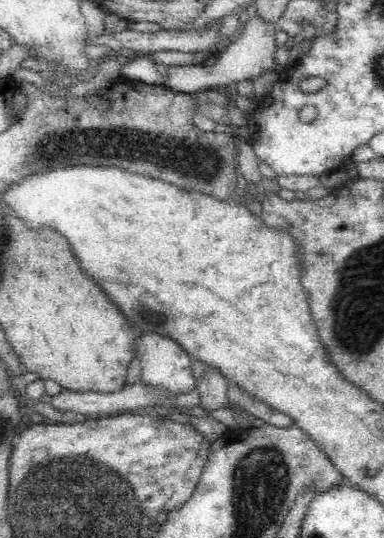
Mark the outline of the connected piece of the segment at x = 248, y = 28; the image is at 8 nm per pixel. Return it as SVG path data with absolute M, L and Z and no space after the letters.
M260 16L243 21L239 33L222 47L216 63L210 66L186 64L164 67L162 68L165 76L164 84L174 91L194 94L197 91L216 86L253 80L266 72L271 72L275 70L277 64L275 63L275 51L278 47L275 37L277 30L274 24L264 22Z

